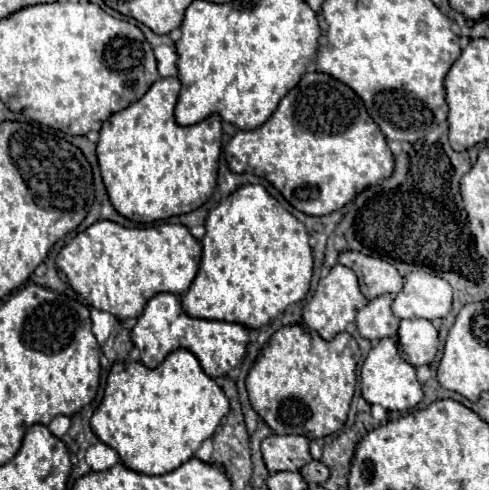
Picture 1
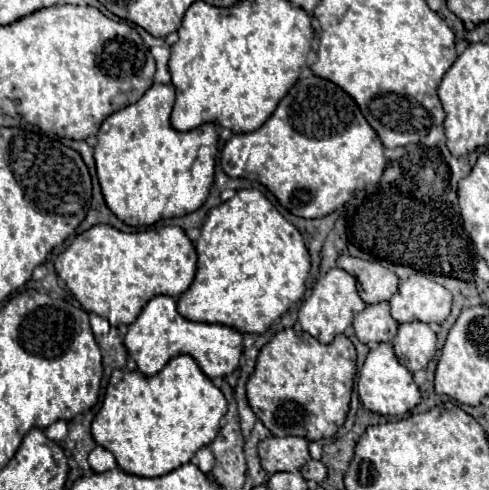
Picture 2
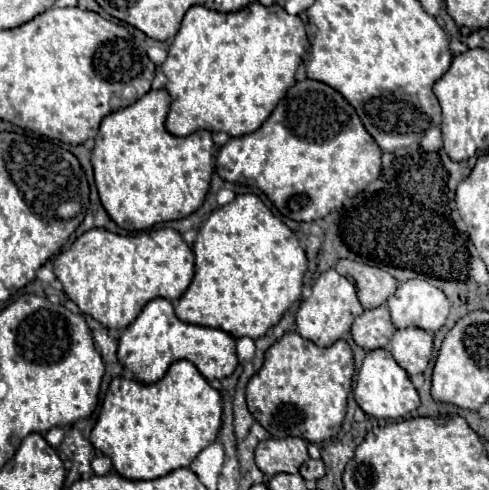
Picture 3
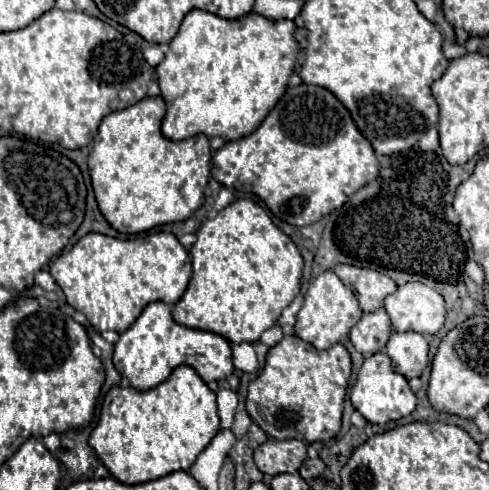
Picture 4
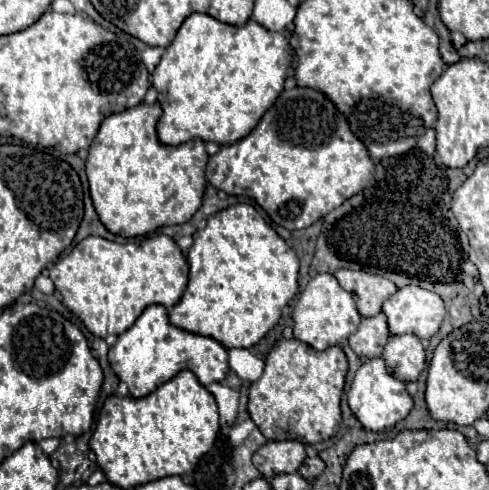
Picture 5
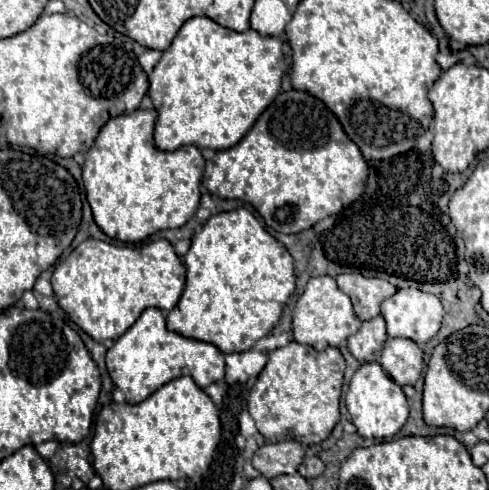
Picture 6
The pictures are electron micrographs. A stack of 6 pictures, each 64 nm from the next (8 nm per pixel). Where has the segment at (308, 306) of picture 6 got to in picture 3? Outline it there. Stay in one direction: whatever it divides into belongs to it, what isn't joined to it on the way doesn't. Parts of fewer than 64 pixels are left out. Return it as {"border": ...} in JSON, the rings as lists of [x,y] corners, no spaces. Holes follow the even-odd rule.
{"border":[[[330,268],[328,272],[320,274],[320,278],[312,286],[312,294],[300,304],[300,308],[296,312],[298,334],[302,338],[312,340],[314,344],[318,344],[318,334],[340,334],[340,338],[342,338],[342,334],[350,330],[354,318],[360,316],[362,310],[364,308],[356,296],[354,282],[350,278],[338,274],[334,268]]]}

